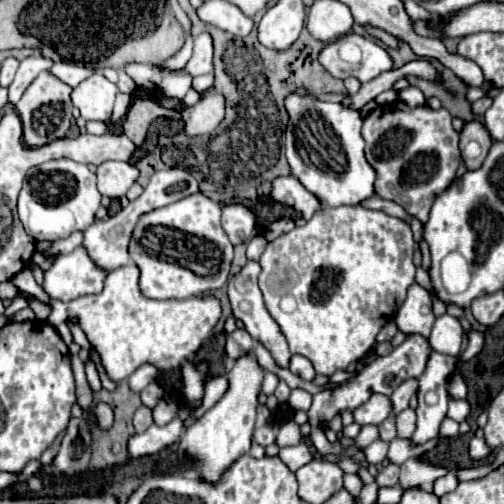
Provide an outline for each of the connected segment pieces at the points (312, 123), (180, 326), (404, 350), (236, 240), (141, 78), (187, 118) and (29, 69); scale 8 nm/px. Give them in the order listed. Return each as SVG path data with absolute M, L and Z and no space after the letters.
M289 95L285 107L289 111L289 125L285 129L287 161L307 191L329 207L361 205L361 201L377 193L375 169L367 163L363 153L365 141L361 137L359 111L343 107L341 103L315 101L311 95Z
M135 263L123 265L115 271L109 271L103 291L99 295L83 295L73 301L53 301L53 311L49 315L49 323L57 327L69 317L75 317L83 333L87 335L89 343L97 351L101 365L107 373L107 377L115 383L127 379L135 369L139 369L145 363L155 365L159 371L171 371L177 369L187 357L191 357L201 343L211 335L215 323L221 317L221 305L215 297L191 297L191 299L167 299L167 301L155 301L155 299L145 299L139 291L139 269Z
M409 335L399 347L395 347L389 355L385 357L377 357L371 365L367 365L363 371L357 373L357 377L345 385L339 385L335 389L323 389L319 393L313 395L313 403L307 411L307 421L311 425L311 440L322 456L339 455L343 451L343 445L339 441L331 443L325 432L322 430L325 423L329 423L335 415L343 413L343 411L355 411L359 405L363 405L373 393L381 393L381 395L391 395L403 381L411 379L411 377L421 377L421 373L425 371L427 359L431 355L431 345L427 341L427 337L423 335Z
M239 203L225 205L221 225L223 225L229 241L233 245L239 245L239 243L245 243L247 237L251 237L253 229L255 229L255 215L245 205L239 205Z
M129 63L125 67L125 71L143 89L151 89L151 85L159 85L161 77L165 75L163 71L159 71L153 65L137 65L137 63Z
M211 89L203 95L203 99L197 105L183 109L185 133L189 137L207 135L215 131L215 127L219 127L223 117L225 117L225 99L223 95Z
M33 55L33 57L27 57L25 61L21 61L19 69L17 69L17 75L13 79L13 83L9 85L9 103L15 105L21 95L25 93L25 89L29 87L29 83L41 73L41 71L47 71L51 69L53 61L41 57L41 55Z

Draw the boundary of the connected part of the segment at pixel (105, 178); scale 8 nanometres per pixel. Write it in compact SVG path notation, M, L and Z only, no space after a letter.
M107 161L97 167L97 189L107 197L123 197L137 181L139 171L125 161Z

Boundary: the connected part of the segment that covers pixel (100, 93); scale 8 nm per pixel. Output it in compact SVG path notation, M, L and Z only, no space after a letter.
M95 73L79 87L73 89L71 101L81 111L85 121L109 121L113 103L117 95L117 85L107 81L103 75Z

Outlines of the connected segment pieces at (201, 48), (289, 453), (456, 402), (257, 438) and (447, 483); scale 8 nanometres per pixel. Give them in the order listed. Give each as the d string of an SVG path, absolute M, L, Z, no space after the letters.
M199 33L195 37L193 57L181 73L189 73L191 77L195 77L211 71L213 71L213 37L209 33Z
M301 441L297 447L291 447L291 449L281 449L279 451L279 459L291 469L291 471L297 471L299 467L303 467L305 463L313 461L311 457L311 451L305 447L305 443Z
M449 397L449 413L447 413L447 417L451 417L451 419L455 419L457 423L461 423L461 421L465 421L465 417L468 417L470 413L470 404L465 399L453 399L453 397Z
M261 425L253 433L253 441L259 443L259 445L263 445L263 447L275 443L275 439L277 439L277 431L273 427L269 427L269 425Z
M451 473L451 477L447 477L447 475L445 475L441 477L439 481L435 481L433 493L435 493L437 497L441 497L441 495L445 495L445 493L453 491L457 485L459 485L459 479L457 479L457 475L455 475L455 473Z

